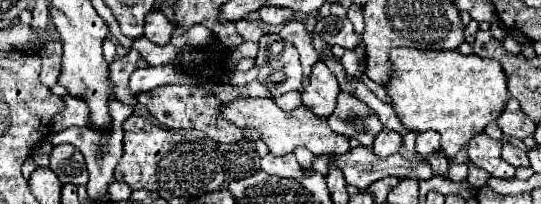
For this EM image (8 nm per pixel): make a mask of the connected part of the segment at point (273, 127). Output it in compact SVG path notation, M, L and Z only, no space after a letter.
M235 97L229 103L221 105L221 115L231 121L235 127L241 131L255 131L261 135L261 141L269 147L271 153L275 155L285 155L295 151L297 147L307 147L315 155L327 155L335 153L341 155L349 151L349 139L333 133L327 125L325 117L313 115L307 107L301 107L293 113L285 113L283 109L277 107L275 99L253 99L253 97Z

